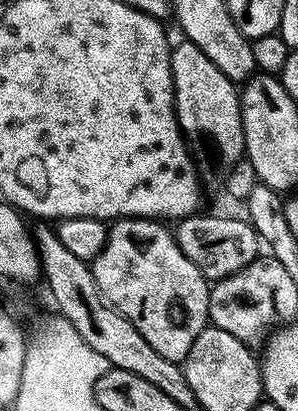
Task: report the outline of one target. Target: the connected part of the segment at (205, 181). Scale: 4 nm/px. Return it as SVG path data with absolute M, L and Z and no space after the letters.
M186 42L177 43L171 49L171 77L175 87L175 116L179 120L179 131L187 141L187 150L195 162L195 170L204 189L222 189L227 183L227 175L239 160L244 159L243 127L241 126L241 110L239 109L239 92L236 85L232 84L197 46Z

